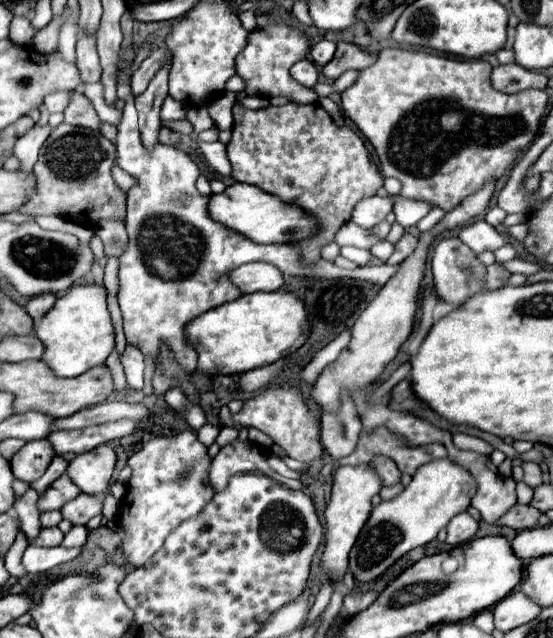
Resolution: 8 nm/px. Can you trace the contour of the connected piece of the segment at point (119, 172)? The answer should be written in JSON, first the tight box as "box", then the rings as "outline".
{"box":[112,166,132,192],"outline":[[[114,166],[114,170],[112,170],[112,174],[114,174],[114,180],[116,180],[116,184],[122,188],[122,192],[128,192],[128,188],[132,186],[132,178],[122,170],[122,168],[118,168],[118,166]]]}

